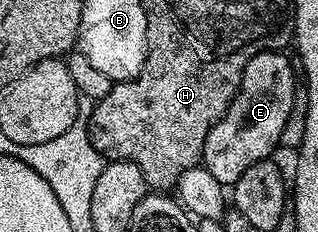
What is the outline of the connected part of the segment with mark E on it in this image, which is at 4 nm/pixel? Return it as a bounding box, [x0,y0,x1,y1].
[202,50,298,186]

